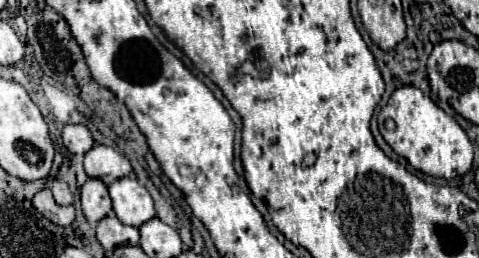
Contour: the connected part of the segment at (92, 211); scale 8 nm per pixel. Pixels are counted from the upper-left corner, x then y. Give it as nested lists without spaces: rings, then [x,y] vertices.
[[[90,178],[80,190],[82,214],[90,226],[96,226],[104,216],[112,212],[112,200],[108,196],[108,188],[104,182]]]

